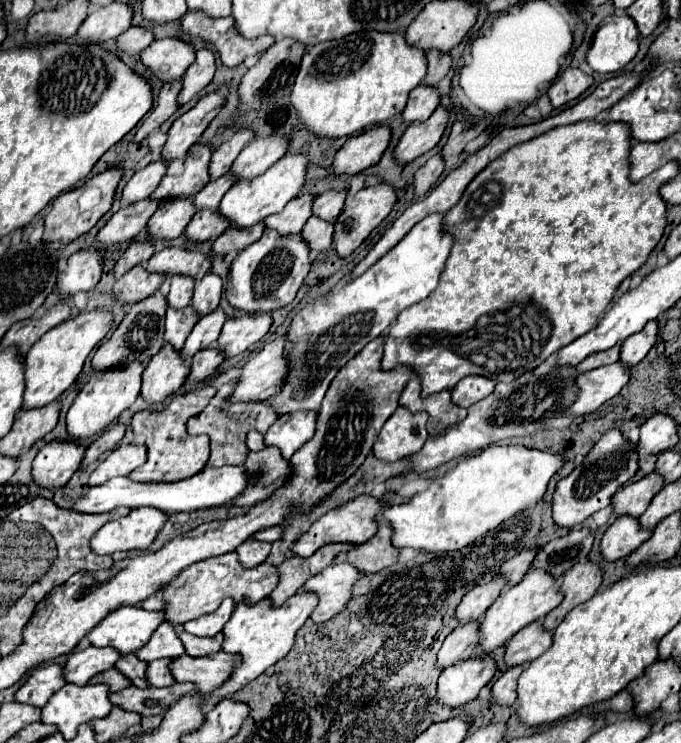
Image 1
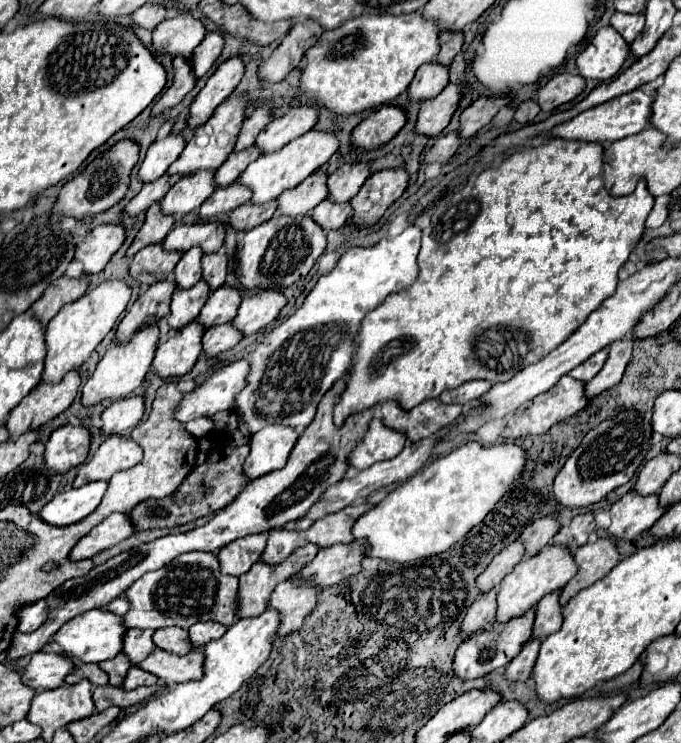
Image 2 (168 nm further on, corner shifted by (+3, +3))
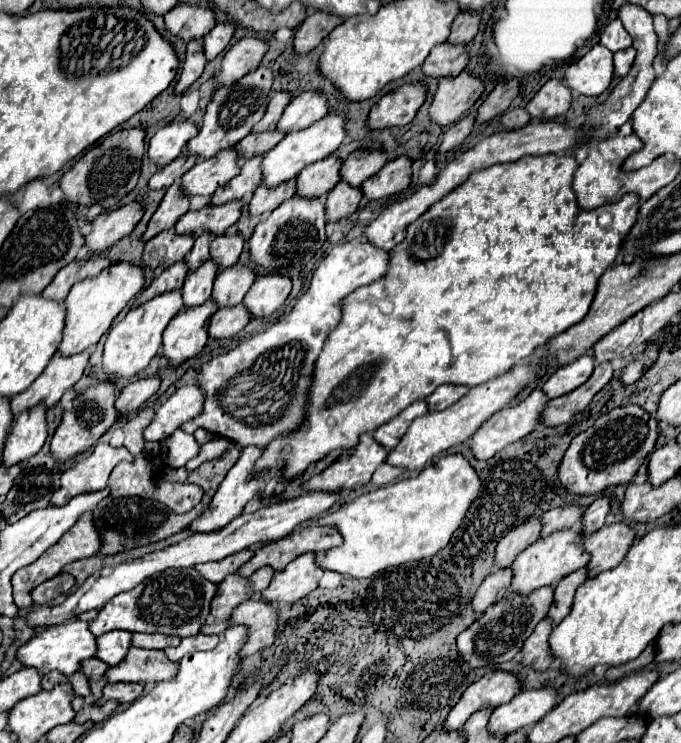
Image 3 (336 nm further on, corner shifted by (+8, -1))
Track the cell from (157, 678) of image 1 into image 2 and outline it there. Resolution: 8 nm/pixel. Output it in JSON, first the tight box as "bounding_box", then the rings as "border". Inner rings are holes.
{"bounding_box":[123,666,159,690],"border":[[[133,666],[133,668],[129,670],[129,676],[125,678],[123,688],[125,688],[125,690],[133,690],[133,688],[137,688],[137,686],[155,686],[157,680],[159,680],[157,676],[149,674],[149,672],[143,672],[139,666]]]}

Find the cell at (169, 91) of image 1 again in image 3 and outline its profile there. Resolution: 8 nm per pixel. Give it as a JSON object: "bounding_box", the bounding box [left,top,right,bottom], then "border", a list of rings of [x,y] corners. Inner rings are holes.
{"bounding_box":[176,40,206,94],"border":[[[190,40],[188,42],[188,52],[186,52],[186,60],[184,60],[184,66],[182,66],[182,74],[180,74],[180,80],[176,84],[176,94],[182,94],[186,92],[204,72],[204,66],[206,66],[206,56],[204,56],[204,44],[202,40]]]}

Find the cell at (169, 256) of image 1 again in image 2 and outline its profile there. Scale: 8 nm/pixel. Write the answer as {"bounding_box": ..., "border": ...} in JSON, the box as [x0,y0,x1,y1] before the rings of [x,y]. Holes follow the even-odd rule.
{"bounding_box":[163,222,225,254],"border":[[[199,222],[193,226],[177,226],[173,228],[165,240],[163,248],[167,252],[187,252],[193,246],[199,246],[203,254],[219,252],[225,238],[225,226],[215,222]]]}

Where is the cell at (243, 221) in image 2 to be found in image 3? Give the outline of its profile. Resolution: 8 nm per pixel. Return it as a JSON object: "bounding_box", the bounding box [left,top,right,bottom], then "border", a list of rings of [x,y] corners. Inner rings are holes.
{"bounding_box":[248,178,296,216],"border":[[[296,178],[294,180],[286,180],[284,184],[278,184],[276,188],[266,188],[264,184],[260,184],[248,204],[248,210],[252,216],[262,216],[272,212],[274,208],[278,208],[284,200],[292,198],[296,194]]]}

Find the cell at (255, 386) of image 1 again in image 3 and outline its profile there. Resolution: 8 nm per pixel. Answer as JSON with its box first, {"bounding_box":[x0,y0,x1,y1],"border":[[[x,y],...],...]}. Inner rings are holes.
{"bounding_box":[144,384,204,442],"border":[[[196,384],[176,390],[164,404],[156,408],[152,422],[144,430],[144,440],[146,442],[166,440],[174,430],[178,430],[180,424],[192,420],[192,416],[198,416],[202,404],[204,396]]]}

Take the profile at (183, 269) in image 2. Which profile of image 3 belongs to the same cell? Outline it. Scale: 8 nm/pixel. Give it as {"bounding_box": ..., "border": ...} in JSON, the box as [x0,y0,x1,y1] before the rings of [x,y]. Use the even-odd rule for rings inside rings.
{"bounding_box":[186,230,212,270],"border":[[[208,230],[200,232],[196,236],[196,242],[194,242],[194,248],[192,252],[186,256],[188,258],[188,264],[190,264],[190,270],[196,270],[204,260],[210,258],[210,240],[212,240],[212,234]]]}

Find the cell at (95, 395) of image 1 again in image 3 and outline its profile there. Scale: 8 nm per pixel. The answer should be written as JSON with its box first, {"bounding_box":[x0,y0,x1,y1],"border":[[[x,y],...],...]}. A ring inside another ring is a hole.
{"bounding_box":[104,290,184,376],"border":[[[172,290],[164,292],[160,296],[154,296],[152,300],[132,308],[124,320],[120,320],[108,334],[104,344],[104,370],[108,376],[134,376],[140,370],[148,366],[148,362],[158,354],[158,348],[162,346],[162,332],[166,330],[168,322],[184,308],[182,292]]]}

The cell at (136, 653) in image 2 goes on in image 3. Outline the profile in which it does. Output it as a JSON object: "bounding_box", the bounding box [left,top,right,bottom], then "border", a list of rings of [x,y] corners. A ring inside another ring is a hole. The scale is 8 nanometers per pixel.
{"bounding_box":[94,630,132,666],"border":[[[112,630],[112,632],[98,636],[94,656],[106,662],[108,666],[116,666],[124,658],[124,652],[128,652],[130,648],[130,636],[132,634],[124,630]]]}

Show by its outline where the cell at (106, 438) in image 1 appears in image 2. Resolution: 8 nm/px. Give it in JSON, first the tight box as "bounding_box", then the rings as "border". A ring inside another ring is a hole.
{"bounding_box":[101,396,143,436],"border":[[[129,396],[125,400],[117,400],[117,404],[111,404],[103,414],[103,426],[101,432],[111,436],[119,434],[123,430],[133,428],[143,416],[143,398],[141,396]]]}

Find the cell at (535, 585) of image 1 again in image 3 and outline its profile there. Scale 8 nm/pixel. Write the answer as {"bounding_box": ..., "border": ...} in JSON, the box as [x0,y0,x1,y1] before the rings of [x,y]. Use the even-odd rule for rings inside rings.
{"bounding_box":[510,524,590,594],"border":[[[576,524],[572,528],[562,528],[560,532],[552,532],[550,536],[536,540],[532,546],[528,546],[524,552],[518,554],[518,558],[512,564],[514,578],[510,590],[514,590],[516,594],[528,594],[542,586],[556,586],[566,574],[586,566],[588,562],[590,562],[590,554],[584,548],[582,526]]]}

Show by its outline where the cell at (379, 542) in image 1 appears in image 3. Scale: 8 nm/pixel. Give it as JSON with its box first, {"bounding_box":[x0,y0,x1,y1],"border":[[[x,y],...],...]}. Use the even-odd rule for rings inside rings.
{"bounding_box":[260,554,324,602],"border":[[[304,554],[282,572],[276,572],[270,586],[260,592],[260,598],[264,602],[296,602],[318,588],[318,578],[322,574],[324,570],[316,568],[316,554]]]}

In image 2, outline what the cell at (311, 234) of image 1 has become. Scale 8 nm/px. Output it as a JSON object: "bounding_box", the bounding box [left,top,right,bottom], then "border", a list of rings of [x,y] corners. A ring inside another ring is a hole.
{"bounding_box":[311,200,351,232],"border":[[[323,200],[323,202],[313,210],[313,214],[311,214],[311,218],[313,218],[325,232],[341,228],[341,226],[347,222],[349,216],[351,216],[351,206],[349,206],[349,202],[345,202],[345,204],[333,204],[333,202],[329,202],[329,200]]]}

